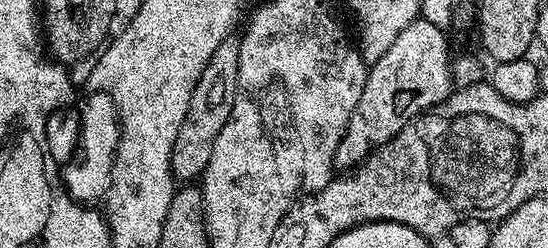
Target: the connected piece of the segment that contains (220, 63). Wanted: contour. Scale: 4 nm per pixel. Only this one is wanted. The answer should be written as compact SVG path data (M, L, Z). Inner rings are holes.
M227 40L220 44L220 48L216 48L212 60L208 60L208 68L204 68L196 84L196 92L192 92L184 124L180 124L180 132L172 148L170 170L179 183L190 184L201 179L203 172L208 168L208 160L212 160L212 144L216 144L220 128L224 128L224 124L228 124L228 116L232 116L232 104L236 100L240 72L238 45L237 41Z

